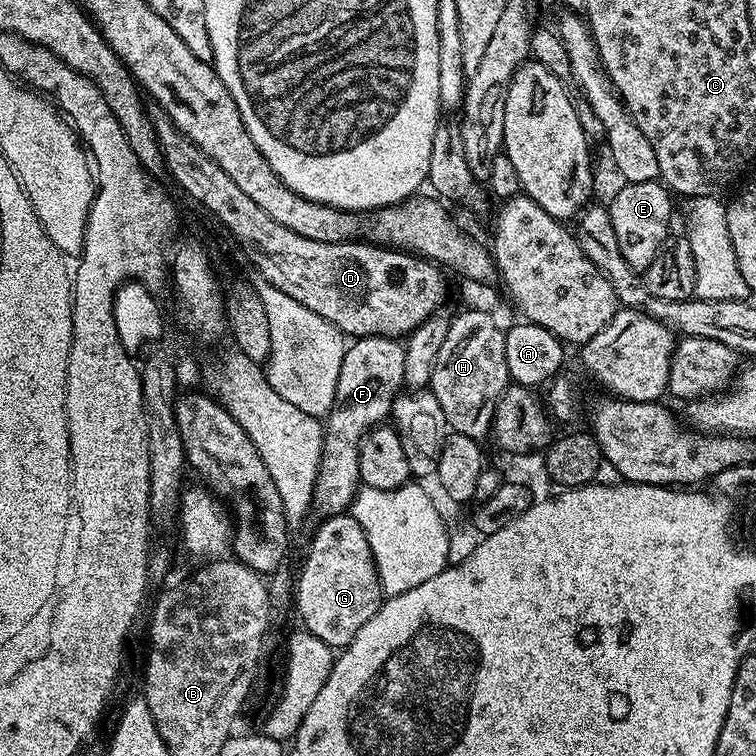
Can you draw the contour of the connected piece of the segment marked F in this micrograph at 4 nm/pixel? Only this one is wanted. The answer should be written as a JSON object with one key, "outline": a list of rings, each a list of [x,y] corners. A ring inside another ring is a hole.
{"outline":[[[362,336],[347,345],[338,375],[337,393],[334,394],[332,412],[326,417],[324,424],[322,458],[312,495],[312,508],[320,511],[321,517],[338,516],[351,509],[352,501],[355,500],[357,491],[361,487],[360,471],[358,470],[360,441],[370,429],[383,425],[389,419],[392,403],[395,402],[402,390],[405,370],[406,350],[404,344],[395,337]]]}

